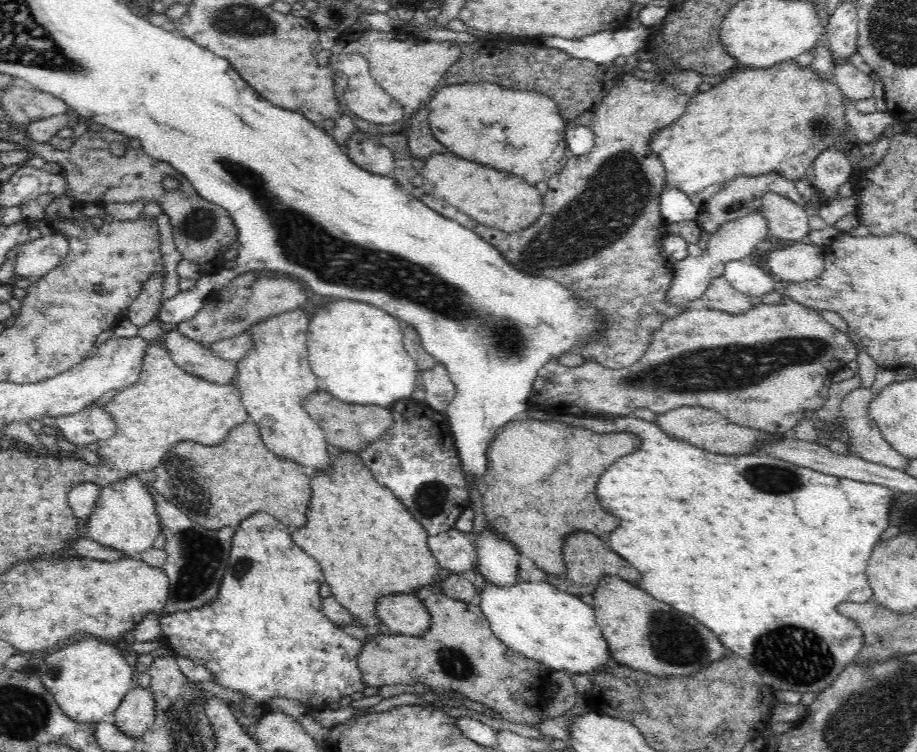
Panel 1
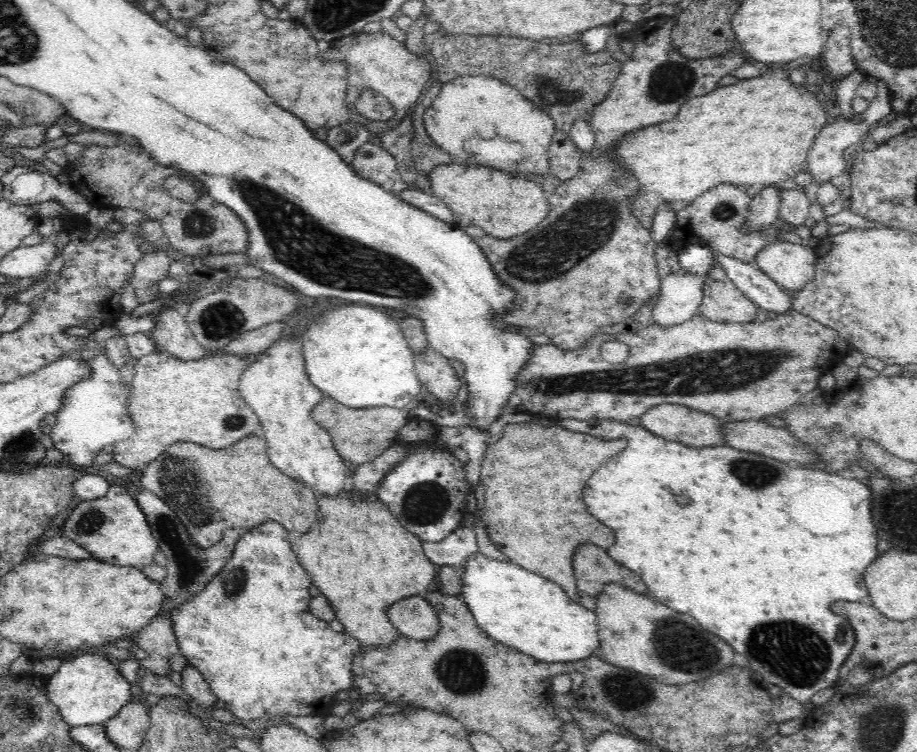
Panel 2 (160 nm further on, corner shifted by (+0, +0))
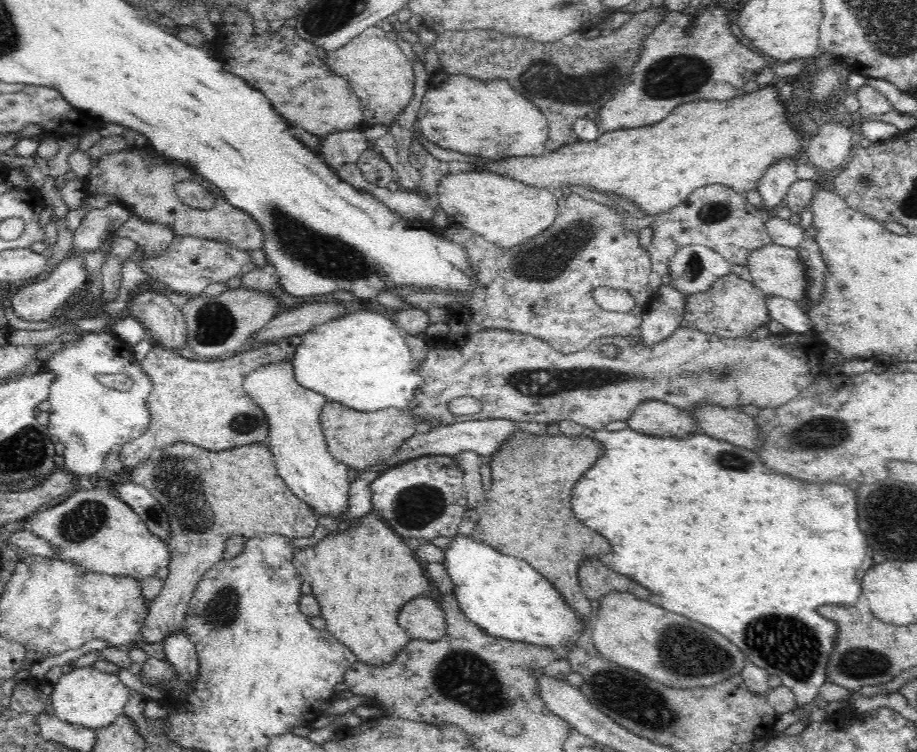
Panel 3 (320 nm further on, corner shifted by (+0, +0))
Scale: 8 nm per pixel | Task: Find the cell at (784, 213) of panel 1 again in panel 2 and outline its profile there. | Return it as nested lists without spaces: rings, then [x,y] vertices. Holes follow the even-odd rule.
[[[800,188],[784,189],[780,192],[780,218],[791,226],[810,223],[810,206],[812,201]]]

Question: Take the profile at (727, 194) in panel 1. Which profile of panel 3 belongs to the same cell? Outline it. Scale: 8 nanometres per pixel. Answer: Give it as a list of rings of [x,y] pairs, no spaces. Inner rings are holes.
[[[715,184],[698,187],[684,202],[662,212],[649,225],[653,235],[646,249],[651,256],[649,285],[653,293],[669,273],[670,260],[684,246],[707,246],[721,254],[731,265],[746,266],[748,255],[753,250],[772,243],[766,226],[770,217],[770,212],[748,203],[745,193],[740,194],[729,186]]]

